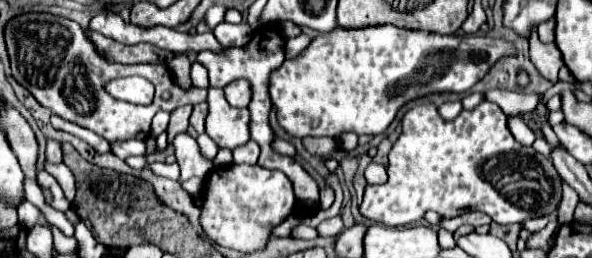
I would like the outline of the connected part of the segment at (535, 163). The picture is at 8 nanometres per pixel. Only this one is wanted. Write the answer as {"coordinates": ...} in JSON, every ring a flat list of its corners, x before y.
{"coordinates":[[483,101,471,111,461,111,453,121,445,121,437,107,417,105,409,109,401,121,401,135,389,151,389,181,385,185,367,185,361,203,361,215,389,225,401,227,419,221,425,211,435,211,441,217,457,217,465,211,483,211,495,223,523,223,533,217,545,217,557,211,563,181,549,157,537,153,533,147,523,147,515,141,507,127,507,115,489,101]]}

